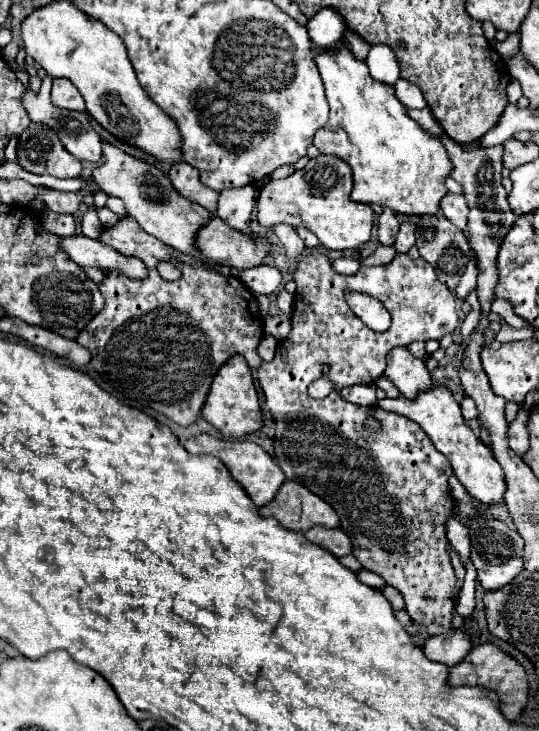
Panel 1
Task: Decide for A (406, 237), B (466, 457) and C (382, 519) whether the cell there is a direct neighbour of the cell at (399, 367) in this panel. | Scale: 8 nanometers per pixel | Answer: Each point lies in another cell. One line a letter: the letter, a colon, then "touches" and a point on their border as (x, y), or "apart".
A: apart
B: touches (417, 395)
C: touches (387, 355)

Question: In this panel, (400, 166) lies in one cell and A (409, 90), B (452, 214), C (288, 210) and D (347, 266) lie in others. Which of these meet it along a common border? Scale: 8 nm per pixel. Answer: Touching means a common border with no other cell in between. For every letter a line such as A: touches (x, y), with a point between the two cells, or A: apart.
A: touches (398, 98)
B: touches (440, 202)
C: touches (352, 177)
D: apart

